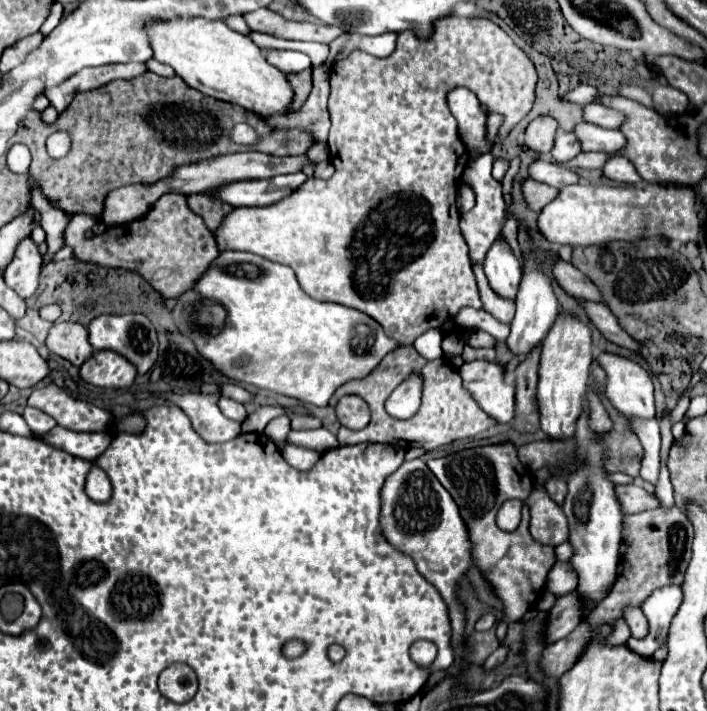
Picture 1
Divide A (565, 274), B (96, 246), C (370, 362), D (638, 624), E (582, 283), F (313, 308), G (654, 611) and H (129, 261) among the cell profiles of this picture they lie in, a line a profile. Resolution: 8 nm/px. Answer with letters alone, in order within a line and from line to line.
A E
B H
C F
D
G

